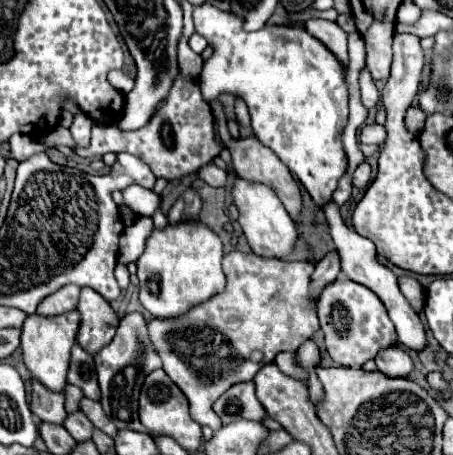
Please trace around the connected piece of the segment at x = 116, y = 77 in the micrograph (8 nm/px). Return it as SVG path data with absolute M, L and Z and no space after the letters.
M110 71L108 73L108 81L116 87L116 89L120 89L120 91L130 91L132 87L134 87L134 79L130 79L126 73L122 73L122 71Z

